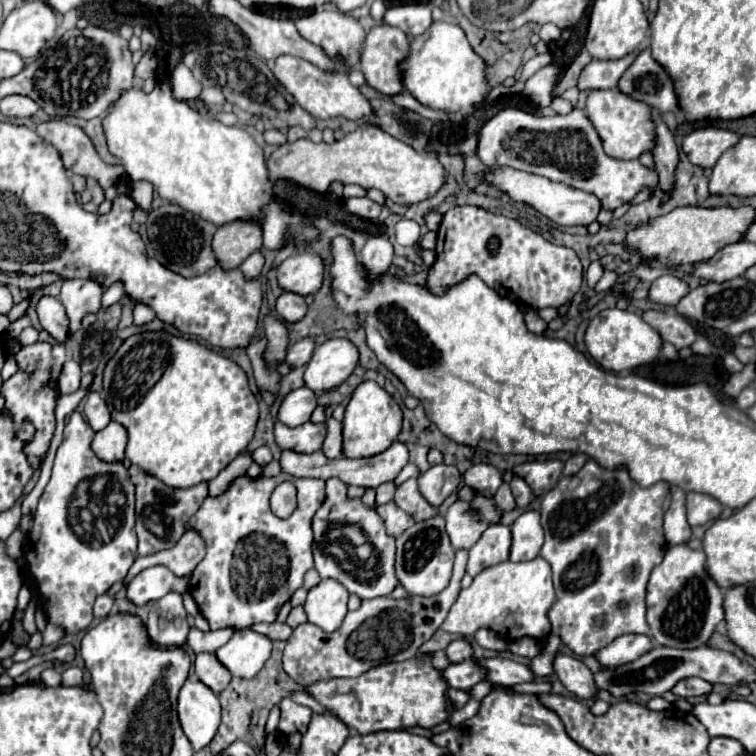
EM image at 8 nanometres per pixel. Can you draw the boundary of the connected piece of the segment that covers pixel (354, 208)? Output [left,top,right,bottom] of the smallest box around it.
[346,198,382,220]

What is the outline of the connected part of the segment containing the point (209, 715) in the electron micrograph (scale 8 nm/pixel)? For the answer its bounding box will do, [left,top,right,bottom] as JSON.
[178,680,220,750]

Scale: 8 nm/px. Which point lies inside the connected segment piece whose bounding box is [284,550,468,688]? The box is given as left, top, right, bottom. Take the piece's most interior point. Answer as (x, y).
(383, 629)

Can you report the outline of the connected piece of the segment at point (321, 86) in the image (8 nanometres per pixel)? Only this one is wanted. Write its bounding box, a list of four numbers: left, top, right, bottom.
[274,56,374,120]

